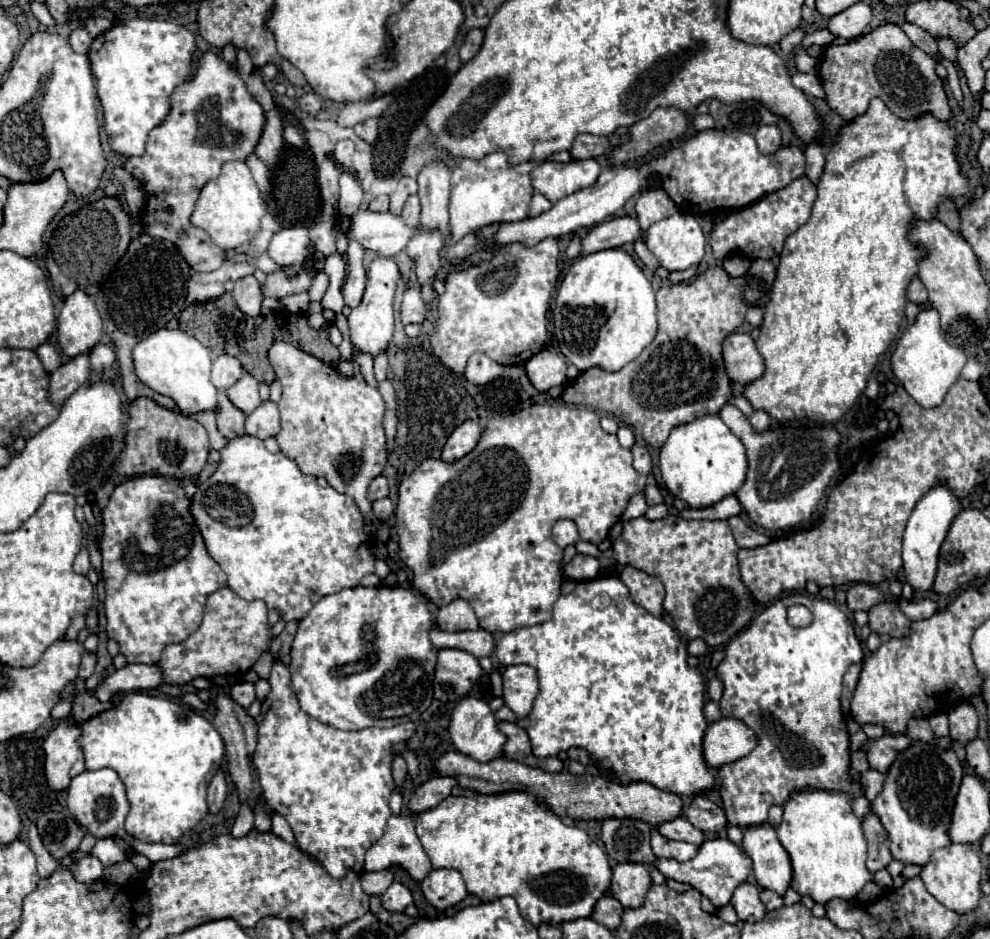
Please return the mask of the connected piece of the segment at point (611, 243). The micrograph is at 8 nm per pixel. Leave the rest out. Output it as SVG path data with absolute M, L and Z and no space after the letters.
M617 217L611 221L603 221L587 229L585 235L581 235L581 255L589 255L601 249L611 249L611 247L621 247L637 239L641 239L637 219Z

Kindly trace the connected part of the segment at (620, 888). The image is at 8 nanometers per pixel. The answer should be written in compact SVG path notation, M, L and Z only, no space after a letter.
M619 863L613 867L611 895L623 907L641 907L651 887L649 867L643 863Z

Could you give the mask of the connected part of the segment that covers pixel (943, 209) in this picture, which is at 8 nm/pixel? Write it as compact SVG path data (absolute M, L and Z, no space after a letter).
M945 199L939 203L937 207L937 215L935 215L941 223L945 223L953 233L957 233L959 229L959 215L957 215L957 207L951 199Z

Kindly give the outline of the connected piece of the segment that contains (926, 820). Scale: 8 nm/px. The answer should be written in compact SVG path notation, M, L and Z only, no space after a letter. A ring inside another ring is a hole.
M913 741L901 751L887 771L881 793L871 801L871 811L883 823L887 831L889 851L903 863L923 865L931 857L931 851L945 847L949 841L947 827L951 823L951 811L963 767L951 749L941 749L933 743ZM911 805L911 817L909 817Z

